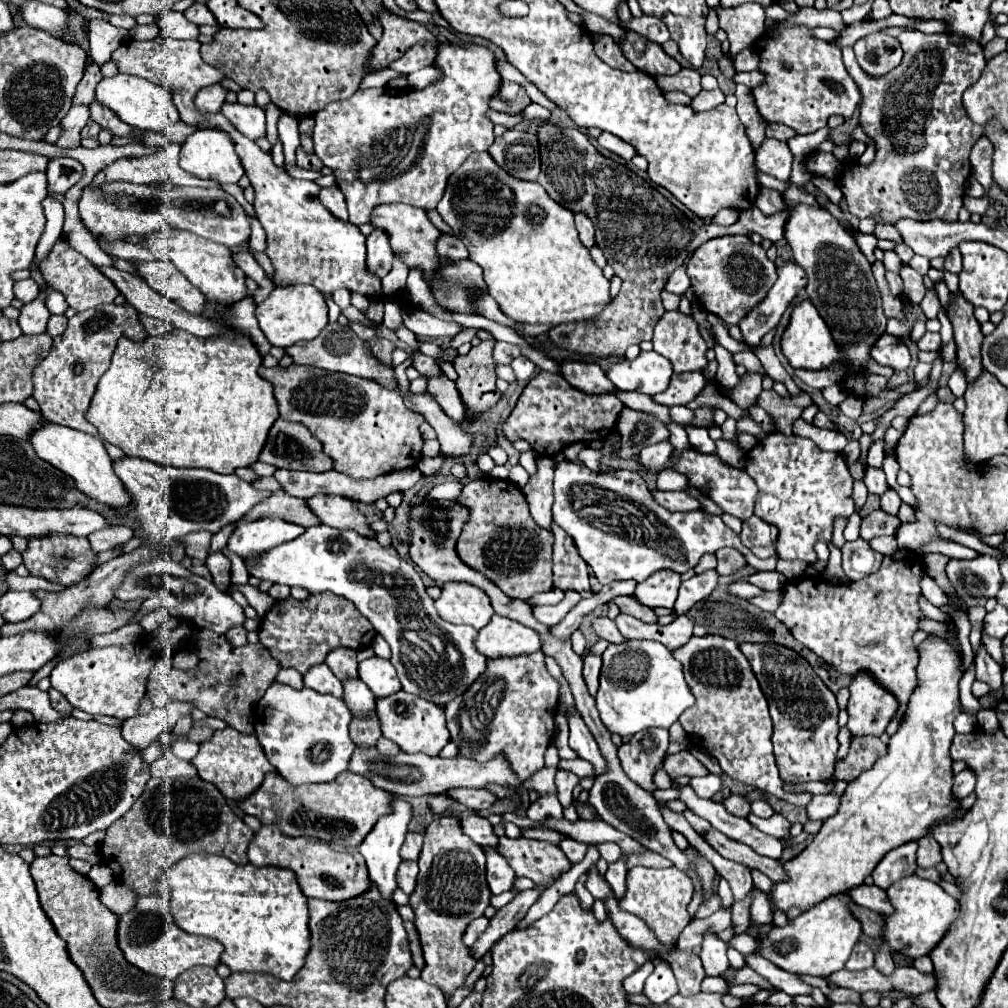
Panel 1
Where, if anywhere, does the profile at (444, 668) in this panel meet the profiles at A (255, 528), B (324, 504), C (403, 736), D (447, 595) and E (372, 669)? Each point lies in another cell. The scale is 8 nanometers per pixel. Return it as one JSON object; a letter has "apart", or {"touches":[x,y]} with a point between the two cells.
{"A":{"touches":[276,545]},"B":{"touches":[348,529]},"C":{"touches":[422,697]},"D":{"touches":[449,621]},"E":{"touches":[396,673]}}

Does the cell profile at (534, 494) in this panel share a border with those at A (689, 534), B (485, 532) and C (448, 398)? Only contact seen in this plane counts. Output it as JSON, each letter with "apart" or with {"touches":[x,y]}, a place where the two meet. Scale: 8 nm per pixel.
{"A":{"touches":[553,495]},"B":{"touches":[530,513]},"C":"apart"}

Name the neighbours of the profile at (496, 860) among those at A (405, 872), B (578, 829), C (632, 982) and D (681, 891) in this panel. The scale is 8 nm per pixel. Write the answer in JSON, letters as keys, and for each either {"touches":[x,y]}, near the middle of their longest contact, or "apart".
{"A":"apart","B":"apart","C":"apart","D":"apart"}

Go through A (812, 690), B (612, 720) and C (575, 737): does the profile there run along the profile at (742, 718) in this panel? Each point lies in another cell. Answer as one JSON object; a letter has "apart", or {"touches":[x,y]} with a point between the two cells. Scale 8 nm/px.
{"A":{"touches":[768,711]},"B":{"touches":[686,684]},"C":"apart"}

